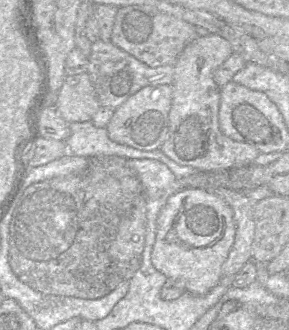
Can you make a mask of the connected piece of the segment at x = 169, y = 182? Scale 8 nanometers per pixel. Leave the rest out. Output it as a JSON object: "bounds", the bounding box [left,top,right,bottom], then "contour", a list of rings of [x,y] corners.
{"bounds":[128,159,180,247],"contour":[[[128,159],[129,167],[137,173],[144,196],[146,199],[146,238],[145,247],[151,247],[156,239],[157,219],[161,209],[166,204],[168,198],[180,190],[179,180],[171,172],[171,170],[163,163],[152,159]]]}

